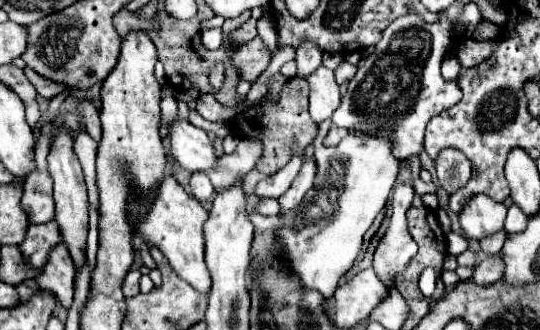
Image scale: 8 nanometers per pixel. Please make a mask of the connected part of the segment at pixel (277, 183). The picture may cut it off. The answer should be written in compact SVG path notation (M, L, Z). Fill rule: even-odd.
M293 152L291 154L291 162L281 168L279 172L275 172L273 176L267 176L259 182L255 194L257 198L279 198L281 194L285 194L293 182L293 178L297 176L297 172L301 170L301 162L303 162L303 156Z

